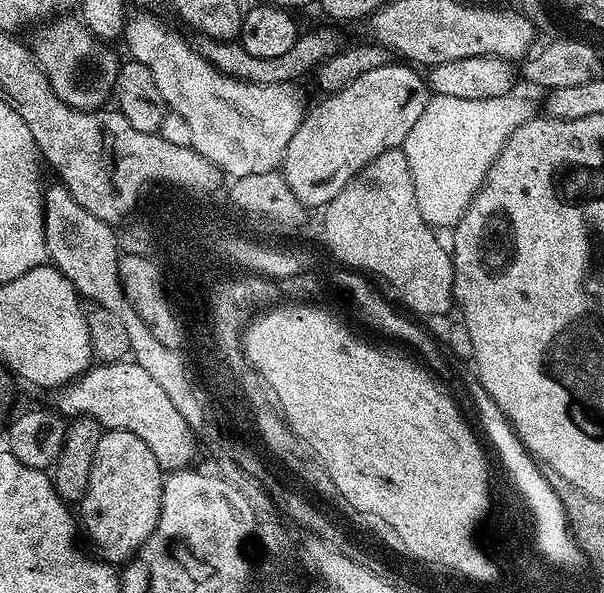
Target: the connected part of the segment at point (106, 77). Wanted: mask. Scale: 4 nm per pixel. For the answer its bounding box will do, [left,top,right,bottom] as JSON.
[31,17,119,111]

